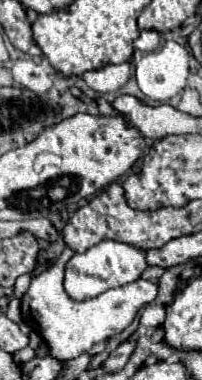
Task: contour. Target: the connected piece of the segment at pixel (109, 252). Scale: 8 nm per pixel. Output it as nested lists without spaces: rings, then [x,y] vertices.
[[[102,241],[94,247],[90,247],[86,253],[76,253],[64,269],[64,289],[74,301],[92,299],[112,287],[122,287],[126,283],[136,281],[142,271],[146,269],[146,257],[142,249],[136,249],[126,243],[118,241]]]

